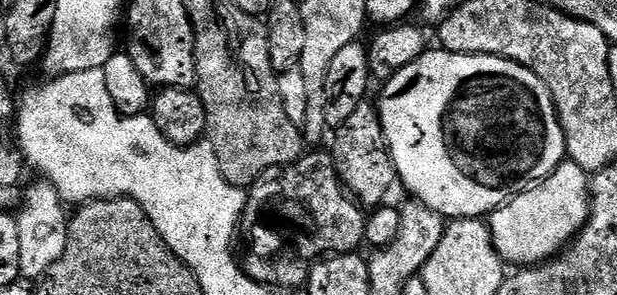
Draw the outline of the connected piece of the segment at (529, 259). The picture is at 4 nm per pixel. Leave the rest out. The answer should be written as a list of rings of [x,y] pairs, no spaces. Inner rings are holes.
[[[566,161],[559,164],[544,181],[530,187],[522,195],[514,195],[504,207],[492,212],[487,219],[489,232],[493,234],[493,248],[502,260],[506,264],[518,263],[518,268],[528,269],[554,258],[589,220],[590,182],[590,176],[579,169],[579,165]]]

